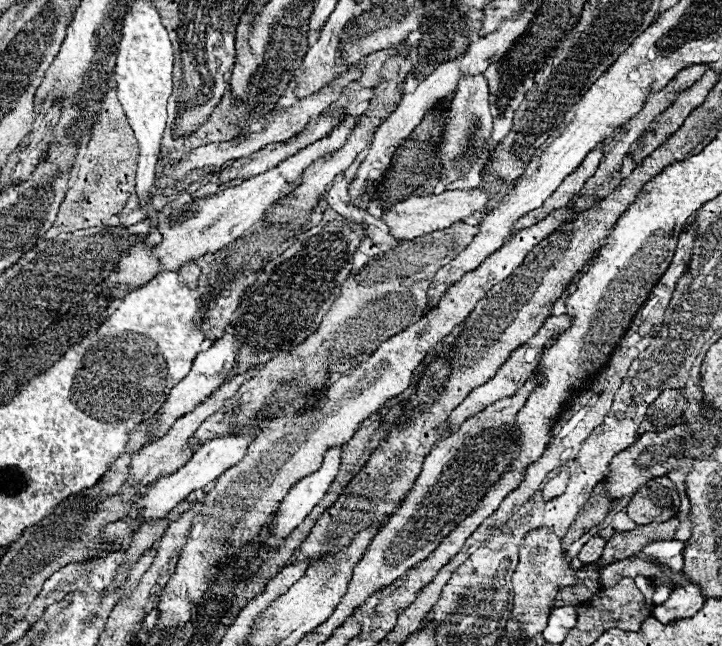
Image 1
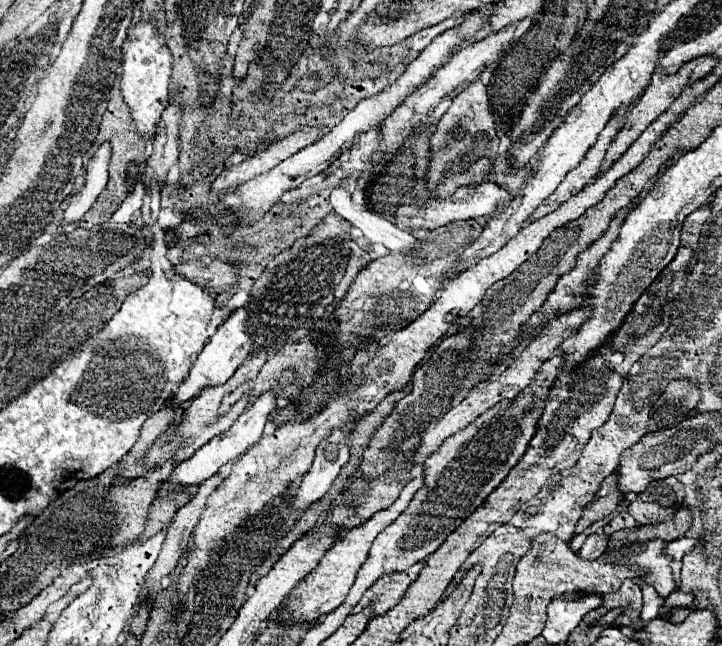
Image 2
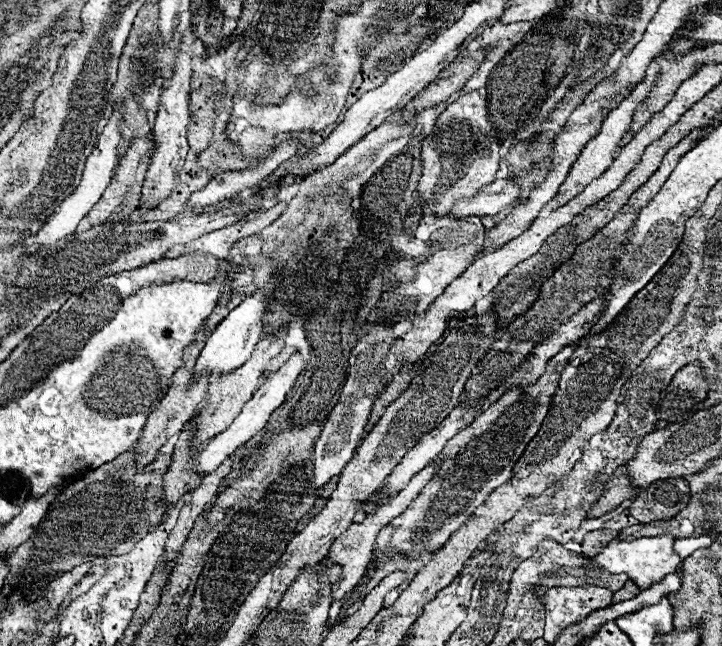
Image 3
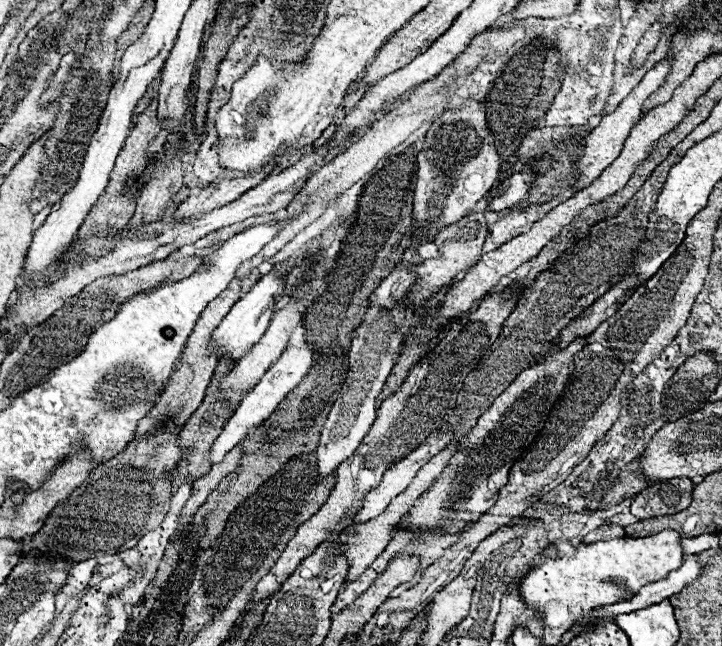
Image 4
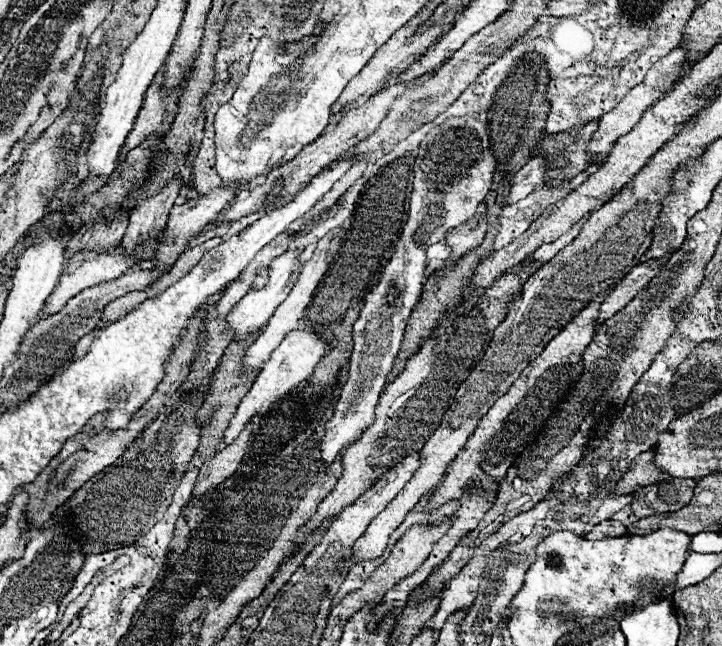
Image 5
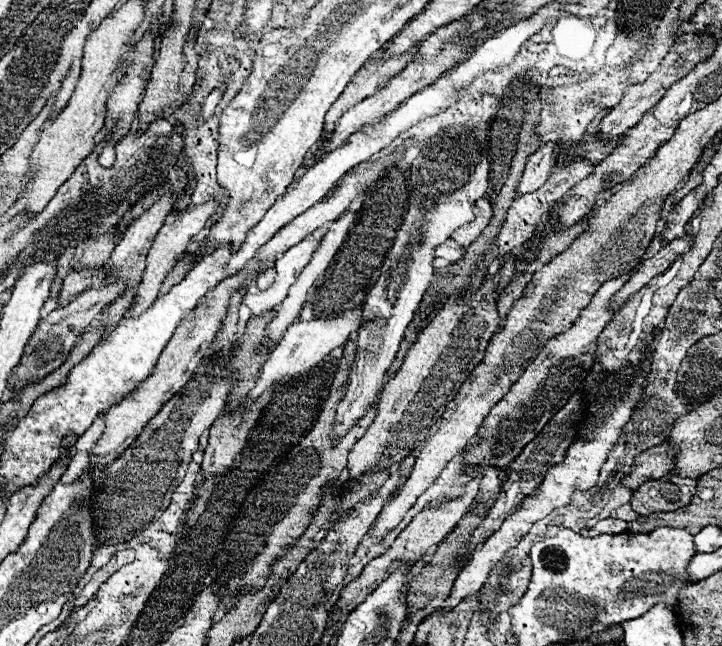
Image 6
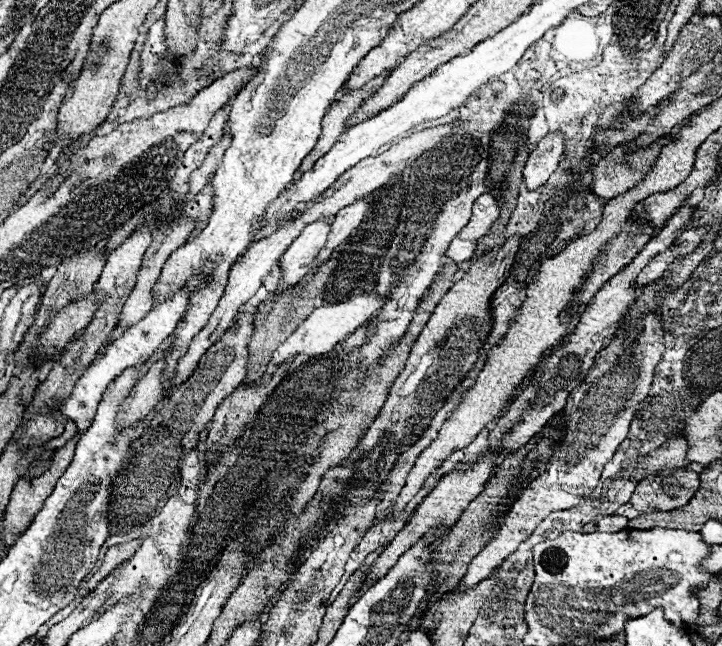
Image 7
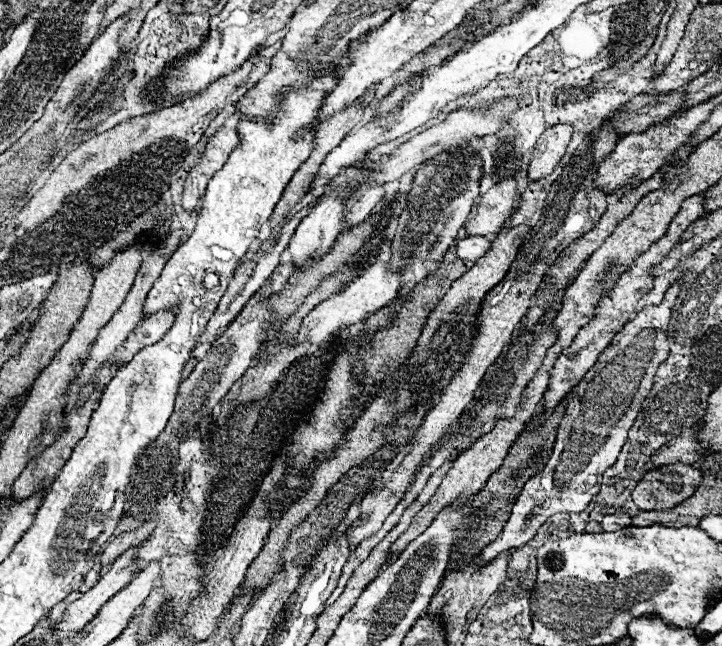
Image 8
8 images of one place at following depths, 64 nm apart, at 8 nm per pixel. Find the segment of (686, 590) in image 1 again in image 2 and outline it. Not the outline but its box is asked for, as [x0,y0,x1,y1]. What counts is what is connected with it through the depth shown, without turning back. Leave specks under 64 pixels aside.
[662,590,694,618]

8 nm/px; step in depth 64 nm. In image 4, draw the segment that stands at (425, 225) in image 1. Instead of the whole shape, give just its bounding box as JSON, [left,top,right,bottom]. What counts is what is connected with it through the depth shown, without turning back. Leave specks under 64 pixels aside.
[486,166,536,212]

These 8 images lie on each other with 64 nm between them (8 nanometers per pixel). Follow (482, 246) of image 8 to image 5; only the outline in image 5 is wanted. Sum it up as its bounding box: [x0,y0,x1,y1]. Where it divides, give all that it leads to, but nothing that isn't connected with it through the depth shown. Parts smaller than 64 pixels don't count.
[428,242,450,260]

